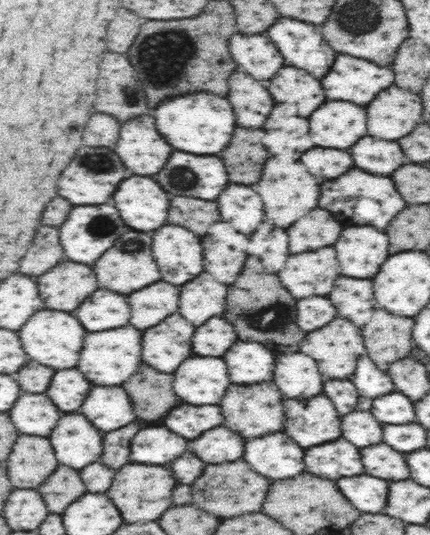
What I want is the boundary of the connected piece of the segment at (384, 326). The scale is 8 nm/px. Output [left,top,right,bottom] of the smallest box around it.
[363,309,413,371]

